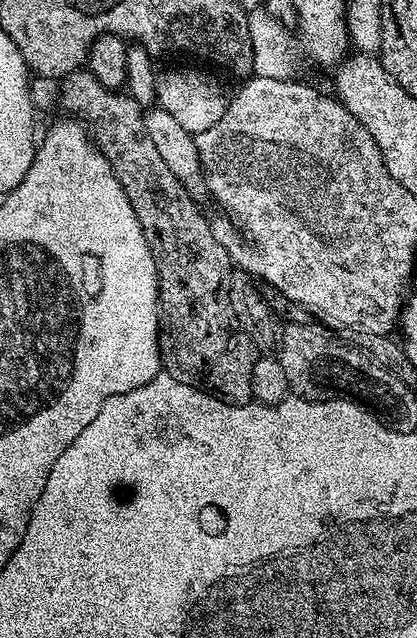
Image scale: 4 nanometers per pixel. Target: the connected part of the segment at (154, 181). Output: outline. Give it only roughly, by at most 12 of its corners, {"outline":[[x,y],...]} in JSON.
{"outline":[[87,70],[59,87],[156,259],[160,359],[181,385],[252,400],[258,349],[232,256],[146,134]]}

